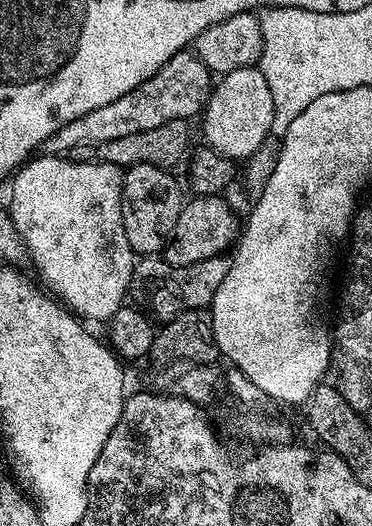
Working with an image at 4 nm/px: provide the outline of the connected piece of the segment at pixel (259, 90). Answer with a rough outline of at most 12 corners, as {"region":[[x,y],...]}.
{"region":[[259,67],[223,74],[202,110],[207,148],[249,157],[272,133]]}

